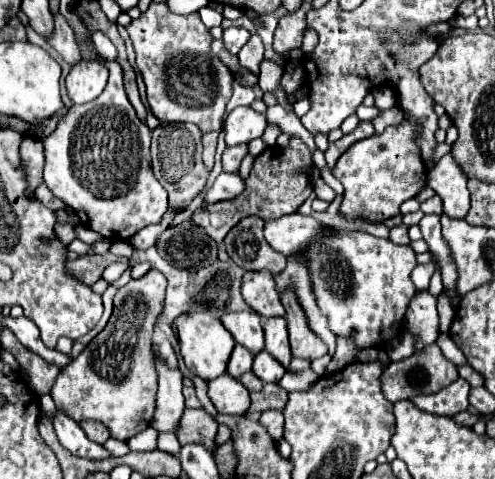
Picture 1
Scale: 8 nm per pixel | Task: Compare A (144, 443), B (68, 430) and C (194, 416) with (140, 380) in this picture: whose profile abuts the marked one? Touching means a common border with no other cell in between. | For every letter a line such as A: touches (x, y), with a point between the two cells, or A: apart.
A: touches (139, 432)
B: touches (68, 416)
C: apart

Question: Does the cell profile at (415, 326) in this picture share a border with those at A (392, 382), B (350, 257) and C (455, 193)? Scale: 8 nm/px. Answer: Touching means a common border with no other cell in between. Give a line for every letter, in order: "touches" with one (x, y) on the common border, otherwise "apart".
A: touches (425, 346)
B: touches (407, 308)
C: apart

